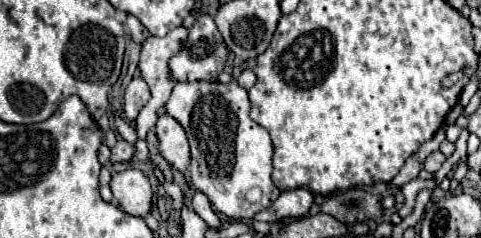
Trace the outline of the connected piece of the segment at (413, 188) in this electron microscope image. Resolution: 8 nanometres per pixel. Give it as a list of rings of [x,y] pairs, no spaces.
[[[413,179],[413,181],[409,181],[407,185],[403,185],[403,187],[401,187],[401,193],[405,195],[405,203],[403,203],[403,207],[399,209],[399,215],[401,215],[401,217],[407,217],[407,215],[413,211],[413,207],[415,207],[415,197],[417,197],[417,193],[419,193],[421,189],[435,189],[437,186],[438,184],[435,179],[429,179],[429,181]]]

